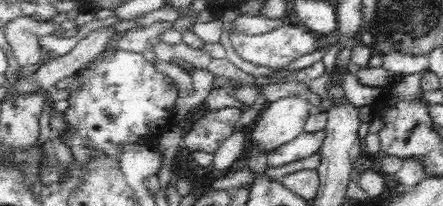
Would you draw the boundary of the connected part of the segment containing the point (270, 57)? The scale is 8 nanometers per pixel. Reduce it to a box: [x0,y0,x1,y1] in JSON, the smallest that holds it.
[229,21,320,70]

